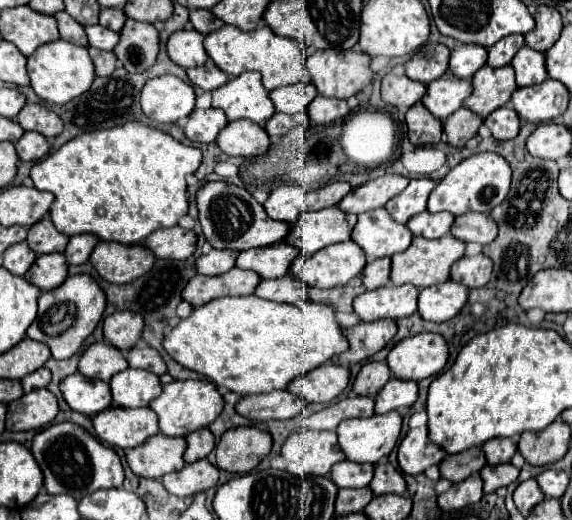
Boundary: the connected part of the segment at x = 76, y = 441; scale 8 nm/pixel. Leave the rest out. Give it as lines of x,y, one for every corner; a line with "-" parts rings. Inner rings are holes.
69,421
55,423
39,431
33,439
31,453
43,471
45,489
51,495
63,493
63,495
71,495
77,501
81,501
83,497
99,489
123,487
125,473
123,473
119,455
75,423
69,423

